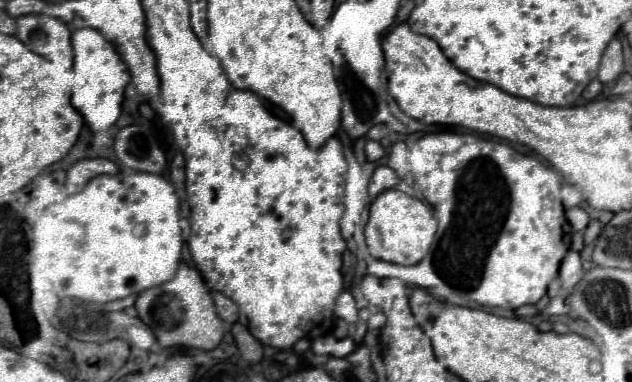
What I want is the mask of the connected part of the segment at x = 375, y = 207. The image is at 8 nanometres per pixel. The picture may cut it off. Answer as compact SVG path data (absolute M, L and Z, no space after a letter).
M393 188L379 194L373 200L369 222L365 226L365 242L373 258L411 266L425 258L425 254L431 248L435 232L437 232L437 220L433 216L433 210L421 200L411 198L405 192Z

